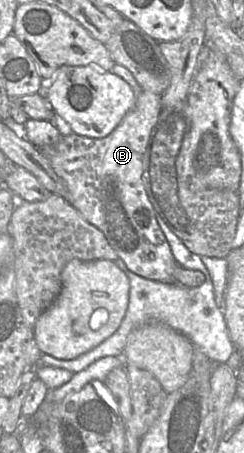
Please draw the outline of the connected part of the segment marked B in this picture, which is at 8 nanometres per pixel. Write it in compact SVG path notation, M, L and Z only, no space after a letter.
M141 91L134 107L105 138L72 133L62 136L55 145L38 149L66 182L70 204L105 235L130 271L146 279L174 284L173 273L177 263L158 223L143 180L144 155L162 111L161 99L162 95Z

